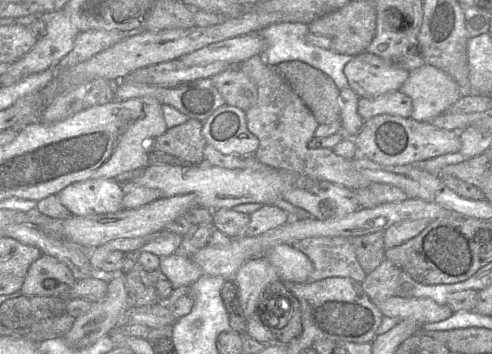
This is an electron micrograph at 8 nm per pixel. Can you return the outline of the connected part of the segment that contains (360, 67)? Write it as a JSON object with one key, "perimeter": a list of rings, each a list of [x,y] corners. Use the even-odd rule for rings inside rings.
{"perimeter":[[[368,52],[353,56],[343,71],[349,87],[359,98],[397,91],[410,73],[407,69]]]}

